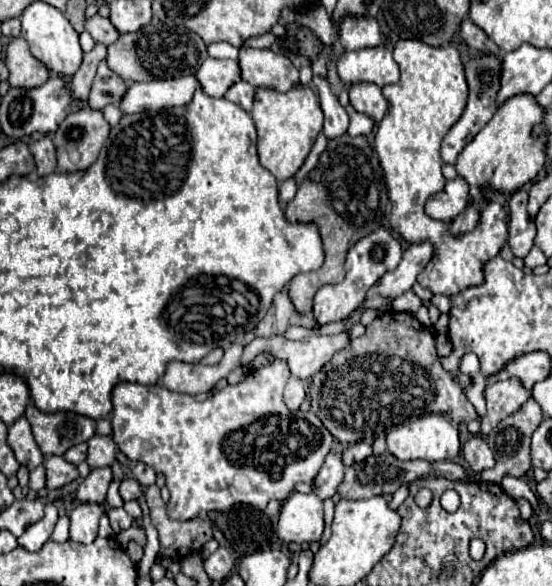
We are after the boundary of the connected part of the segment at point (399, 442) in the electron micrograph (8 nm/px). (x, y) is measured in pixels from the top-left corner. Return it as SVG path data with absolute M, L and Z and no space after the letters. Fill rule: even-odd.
M427 413L415 419L407 419L405 423L393 425L386 435L387 450L401 461L409 459L425 459L425 461L445 461L455 459L461 451L458 428L451 425L443 414Z

